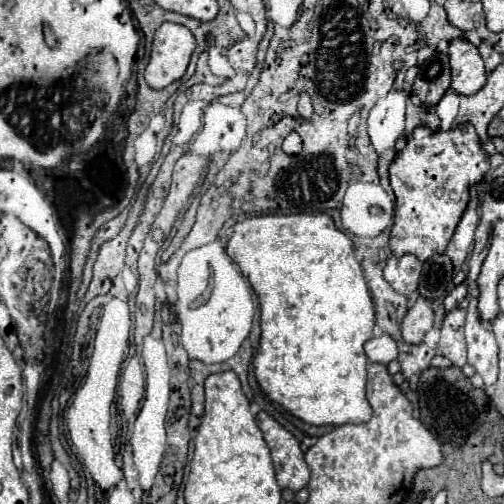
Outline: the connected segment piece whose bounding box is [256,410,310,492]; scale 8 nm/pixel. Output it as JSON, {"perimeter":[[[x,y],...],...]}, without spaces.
{"perimeter":[[[258,412],[258,428],[264,434],[264,440],[272,452],[272,462],[276,470],[276,480],[282,488],[292,492],[302,490],[310,480],[310,470],[304,462],[304,452],[300,442],[282,428],[268,412]]]}

